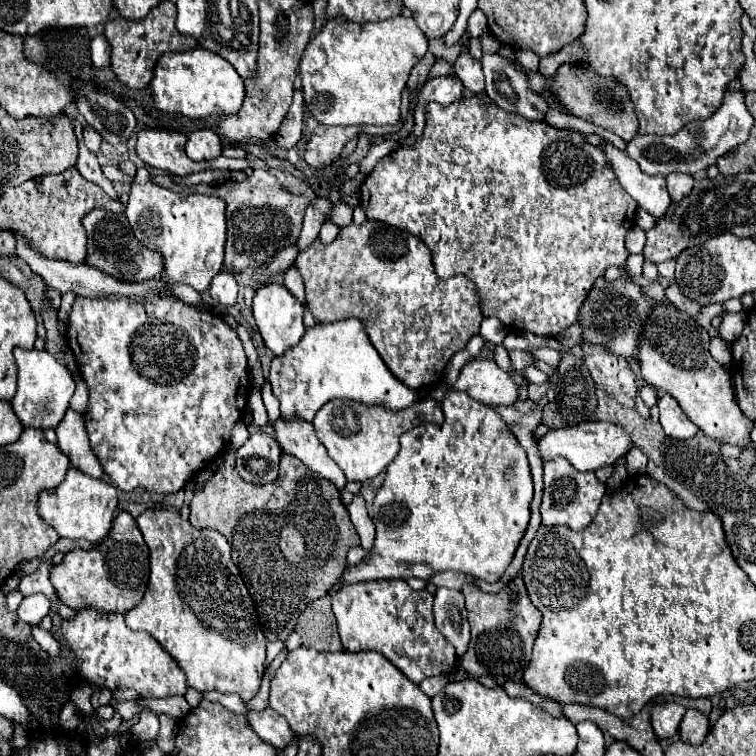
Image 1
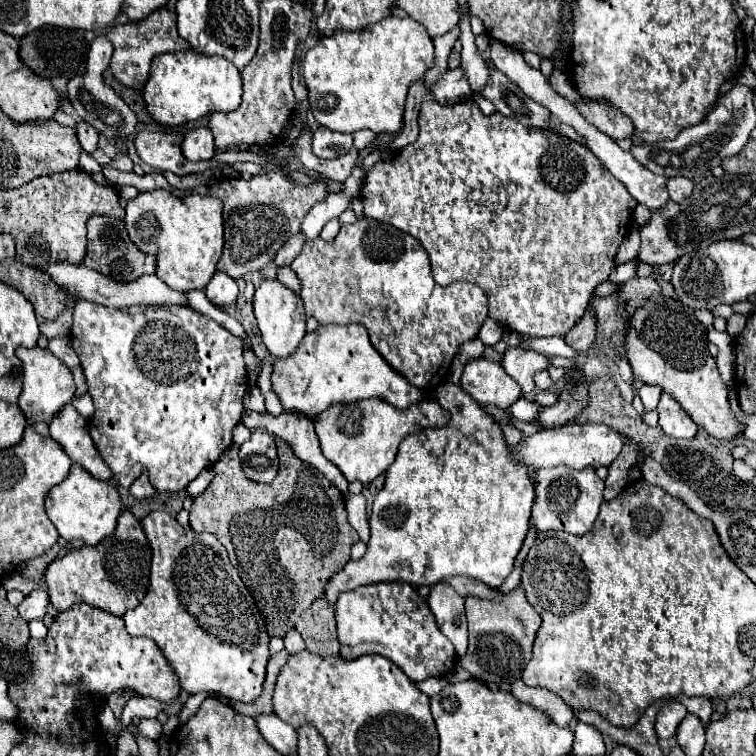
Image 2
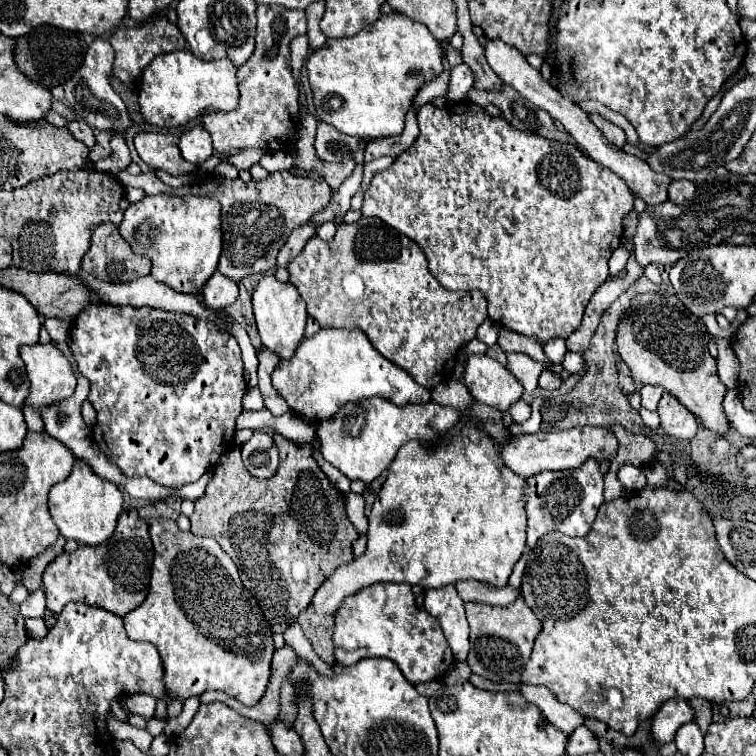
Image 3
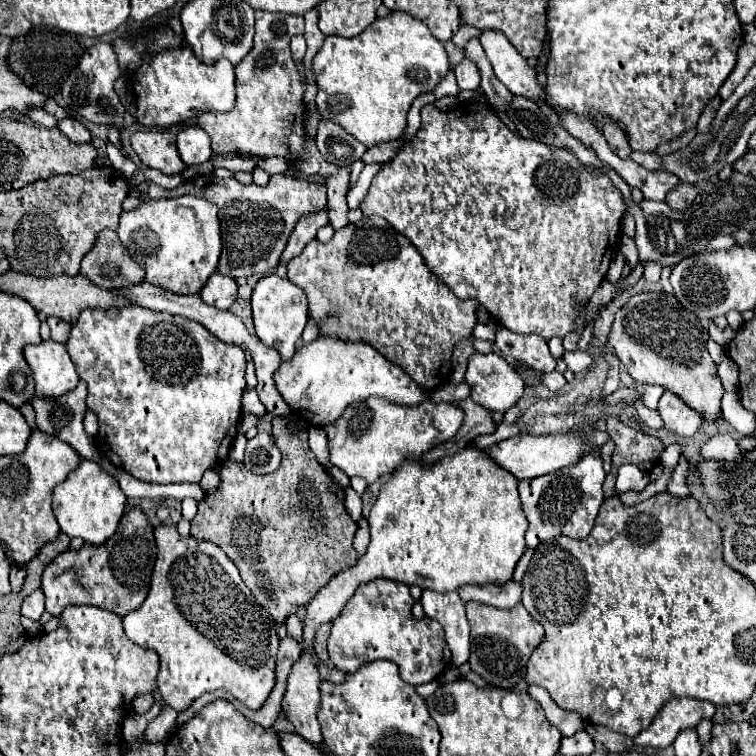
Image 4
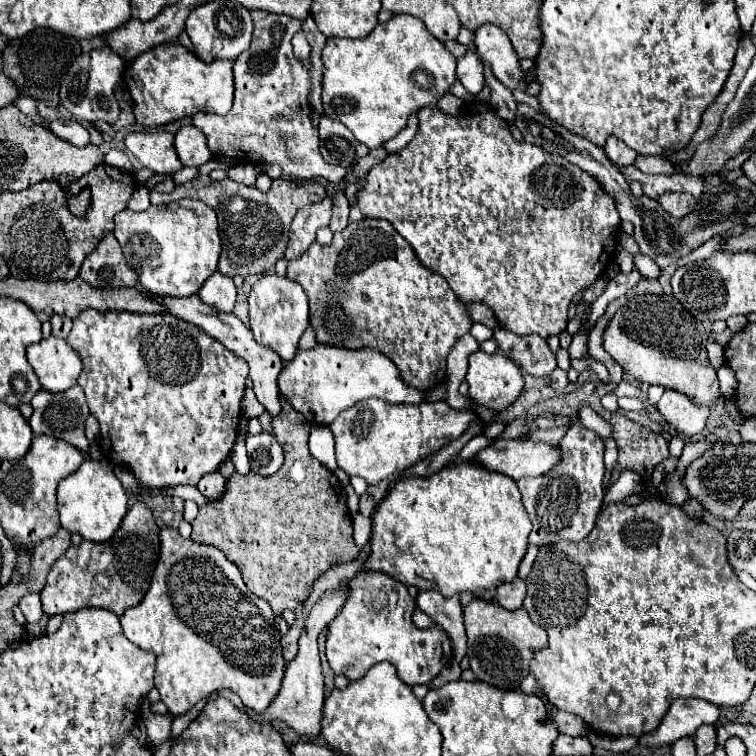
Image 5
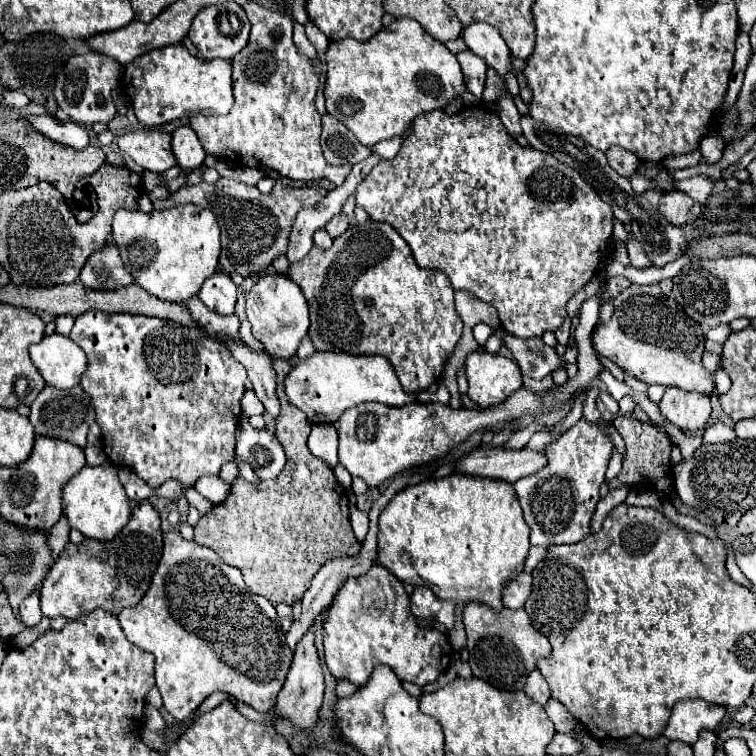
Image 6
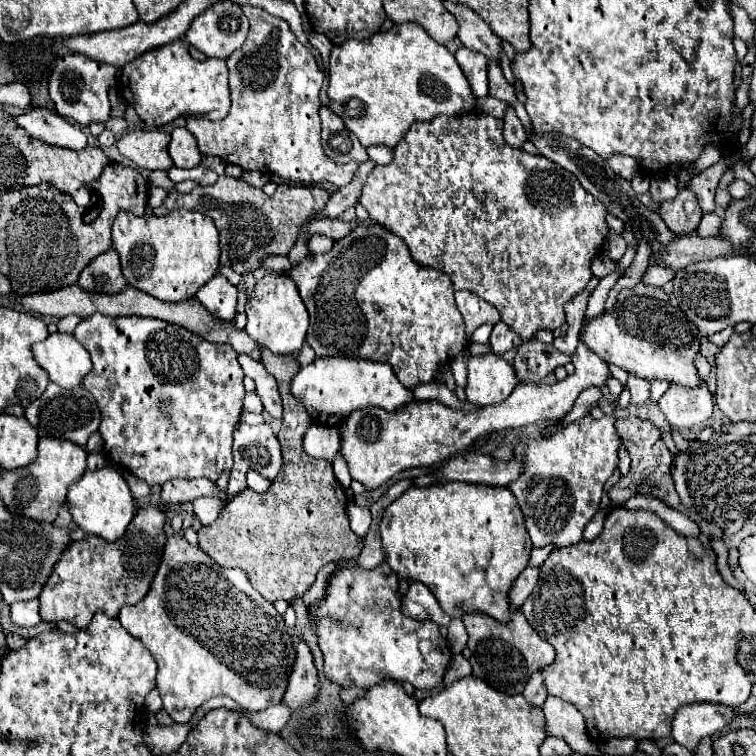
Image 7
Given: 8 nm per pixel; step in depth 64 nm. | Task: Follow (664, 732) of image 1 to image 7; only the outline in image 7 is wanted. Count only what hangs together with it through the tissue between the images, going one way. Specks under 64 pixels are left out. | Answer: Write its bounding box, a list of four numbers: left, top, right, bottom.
[672,702,736,750]

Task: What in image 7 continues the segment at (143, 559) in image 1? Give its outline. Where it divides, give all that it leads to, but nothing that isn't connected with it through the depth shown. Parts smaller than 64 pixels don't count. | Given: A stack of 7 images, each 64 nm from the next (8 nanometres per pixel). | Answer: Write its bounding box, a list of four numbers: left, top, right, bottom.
[40,504,164,628]

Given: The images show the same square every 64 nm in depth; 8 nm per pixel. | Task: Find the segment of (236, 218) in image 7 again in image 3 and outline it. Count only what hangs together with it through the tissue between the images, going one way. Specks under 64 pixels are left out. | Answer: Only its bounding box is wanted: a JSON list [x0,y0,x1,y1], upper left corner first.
[118,172,332,282]

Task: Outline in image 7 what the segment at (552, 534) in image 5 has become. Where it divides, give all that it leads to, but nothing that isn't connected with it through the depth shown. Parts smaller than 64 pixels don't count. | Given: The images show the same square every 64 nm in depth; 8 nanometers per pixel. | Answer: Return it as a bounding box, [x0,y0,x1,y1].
[508,416,620,546]

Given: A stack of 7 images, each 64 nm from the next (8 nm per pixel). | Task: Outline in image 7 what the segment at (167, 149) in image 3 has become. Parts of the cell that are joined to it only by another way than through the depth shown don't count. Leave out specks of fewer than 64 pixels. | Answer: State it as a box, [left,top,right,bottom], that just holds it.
[120,132,172,170]

